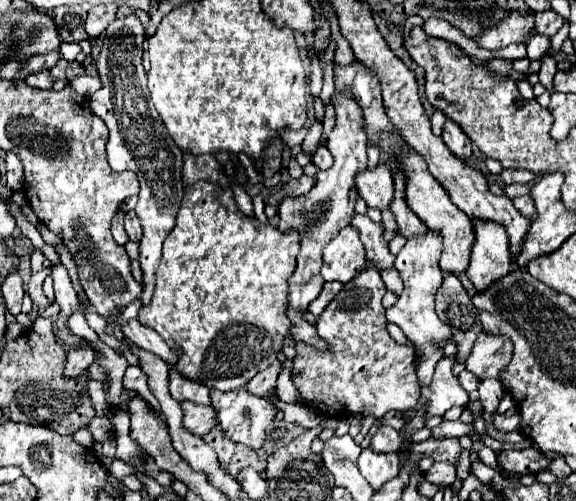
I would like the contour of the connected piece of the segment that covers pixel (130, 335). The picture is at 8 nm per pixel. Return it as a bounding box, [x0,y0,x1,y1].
[121,319,177,365]

